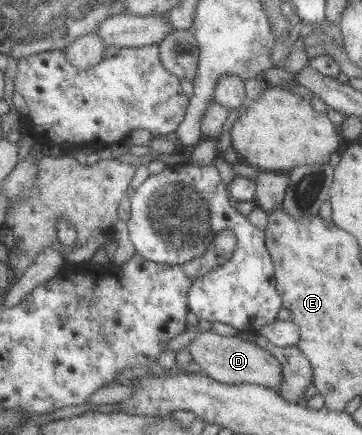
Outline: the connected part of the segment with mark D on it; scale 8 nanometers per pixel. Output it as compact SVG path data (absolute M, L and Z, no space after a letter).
M212 330L196 333L196 335L190 339L190 343L186 345L185 349L192 358L191 362L194 362L200 367L200 373L205 374L218 383L250 383L277 390L282 381L282 369L280 368L280 363L274 357L270 356L266 350L258 347L254 342L243 341L236 336L222 337L222 335L217 335Z

